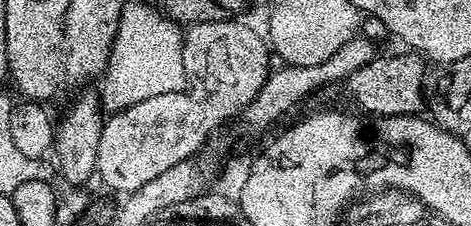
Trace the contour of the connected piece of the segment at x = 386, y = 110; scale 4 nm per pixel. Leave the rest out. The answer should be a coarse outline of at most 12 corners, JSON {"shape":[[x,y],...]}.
{"shape":[[417,52],[375,56],[344,82],[373,116],[421,115]]}

